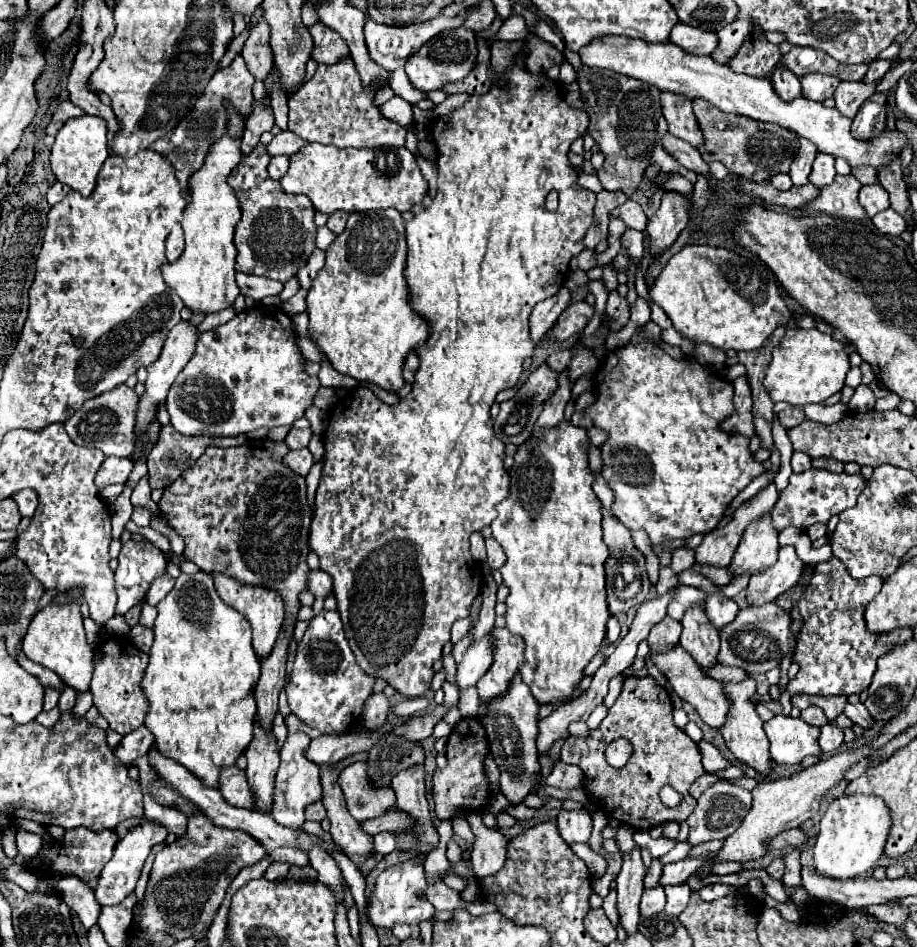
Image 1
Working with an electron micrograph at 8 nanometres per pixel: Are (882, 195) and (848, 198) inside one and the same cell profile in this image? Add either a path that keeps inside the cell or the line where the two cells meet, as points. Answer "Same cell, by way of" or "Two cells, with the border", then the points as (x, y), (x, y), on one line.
Two cells, with the border (863, 186), (862, 188), (860, 188), (859, 191), (859, 201), (862, 205), (862, 208), (864, 208), (864, 210), (866, 211), (867, 219)

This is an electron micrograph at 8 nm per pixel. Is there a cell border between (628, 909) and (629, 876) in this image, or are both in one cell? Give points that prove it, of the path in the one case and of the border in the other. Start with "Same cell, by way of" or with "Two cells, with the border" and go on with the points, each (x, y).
Same cell, by way of (623, 891)

